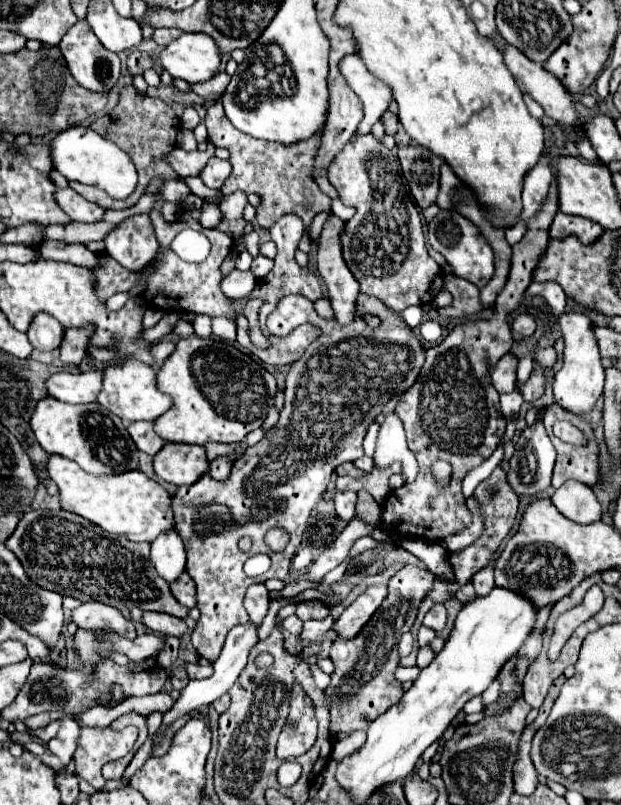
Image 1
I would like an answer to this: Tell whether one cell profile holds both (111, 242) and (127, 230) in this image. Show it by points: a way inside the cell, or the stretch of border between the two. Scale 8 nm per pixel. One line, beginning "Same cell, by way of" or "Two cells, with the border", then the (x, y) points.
Same cell, by way of (115, 247)

